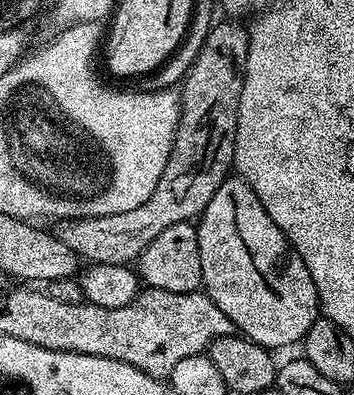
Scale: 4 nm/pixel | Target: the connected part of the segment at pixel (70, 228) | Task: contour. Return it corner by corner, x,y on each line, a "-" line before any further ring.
225,18
206,34
185,76
185,85
179,88
179,126
167,166
163,166
163,174
151,198
143,202
143,206
135,206
135,210
123,214
58,220
55,234
59,242
75,250
75,254
89,264
132,265
140,261
143,250
147,250
167,226
188,224
201,217
207,202
211,202
215,190
219,190
233,168
241,77
248,49
249,34
244,23

